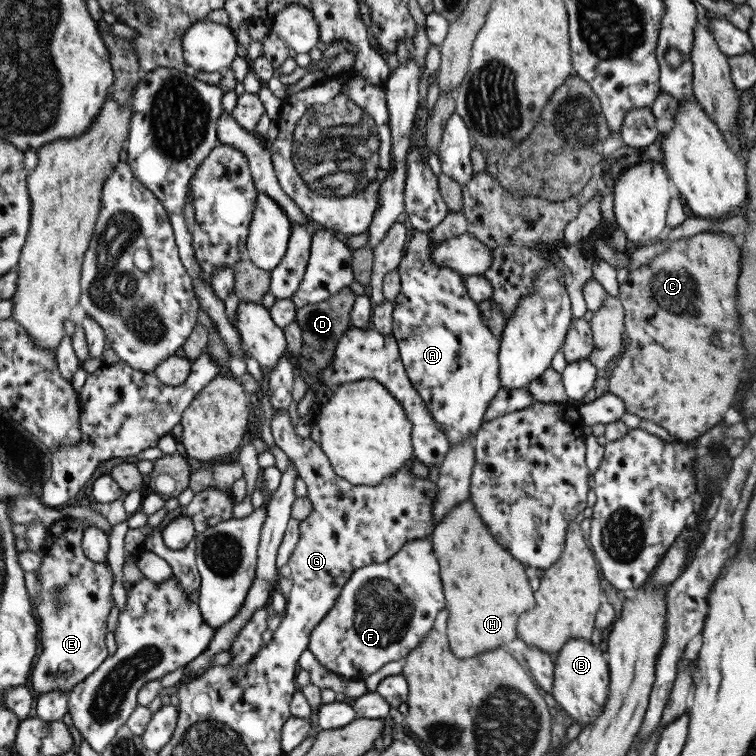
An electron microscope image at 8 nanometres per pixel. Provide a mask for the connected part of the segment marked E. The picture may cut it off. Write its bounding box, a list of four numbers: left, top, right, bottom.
[32,518,115,695]

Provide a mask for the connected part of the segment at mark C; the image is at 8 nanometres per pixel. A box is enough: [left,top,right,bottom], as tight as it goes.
[607,231,744,442]

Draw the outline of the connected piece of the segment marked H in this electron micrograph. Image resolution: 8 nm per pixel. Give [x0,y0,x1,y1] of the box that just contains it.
[430,499,535,659]

